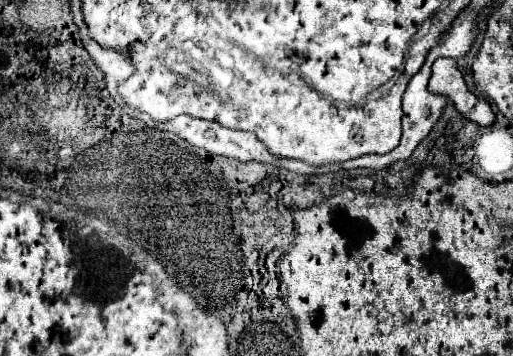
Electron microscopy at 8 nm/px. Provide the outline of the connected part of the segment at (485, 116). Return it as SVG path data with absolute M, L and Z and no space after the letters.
M440 57L434 61L432 77L428 81L428 91L444 93L444 97L448 97L448 101L456 107L456 111L464 119L470 119L476 125L494 123L494 113L492 113L490 105L484 99L480 99L468 91L468 85L456 67L456 61L452 61L452 59Z

